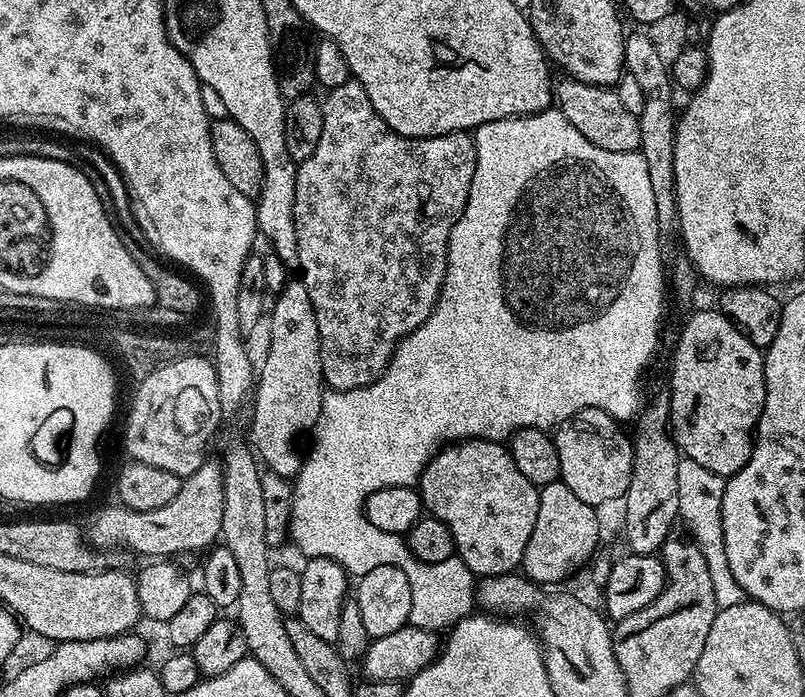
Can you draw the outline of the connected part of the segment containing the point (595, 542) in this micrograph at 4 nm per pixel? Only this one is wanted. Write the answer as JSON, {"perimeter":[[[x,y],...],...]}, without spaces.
{"perimeter":[[[563,480],[543,485],[538,498],[538,518],[530,542],[526,542],[523,575],[537,586],[556,586],[571,574],[575,564],[587,565],[597,555],[596,547],[600,544],[600,520],[596,512],[593,505],[576,497]]]}

